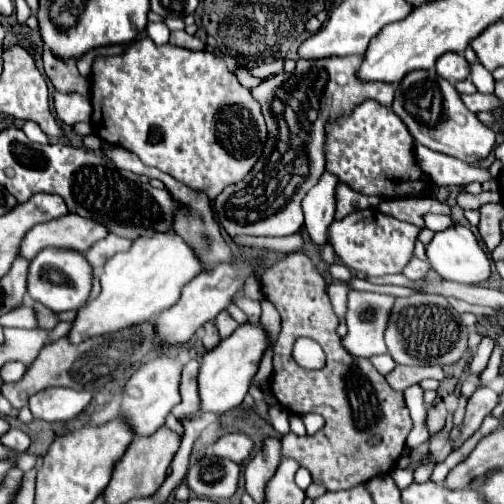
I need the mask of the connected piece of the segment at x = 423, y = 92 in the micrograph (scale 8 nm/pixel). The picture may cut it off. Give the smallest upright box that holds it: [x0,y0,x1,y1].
[393,69,495,163]

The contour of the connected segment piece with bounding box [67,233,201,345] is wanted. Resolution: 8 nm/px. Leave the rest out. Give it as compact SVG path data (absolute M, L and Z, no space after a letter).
M171 233L137 239L127 253L115 253L101 271L101 293L89 299L73 319L67 339L77 345L95 335L117 333L125 327L145 323L161 311L173 307L183 287L201 271L201 263L183 239Z

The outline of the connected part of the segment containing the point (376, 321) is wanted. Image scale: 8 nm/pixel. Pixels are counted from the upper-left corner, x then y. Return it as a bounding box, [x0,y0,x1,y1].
[343,289,397,357]

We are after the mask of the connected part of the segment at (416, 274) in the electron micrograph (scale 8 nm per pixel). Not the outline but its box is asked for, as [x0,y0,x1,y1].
[403,257,429,279]

